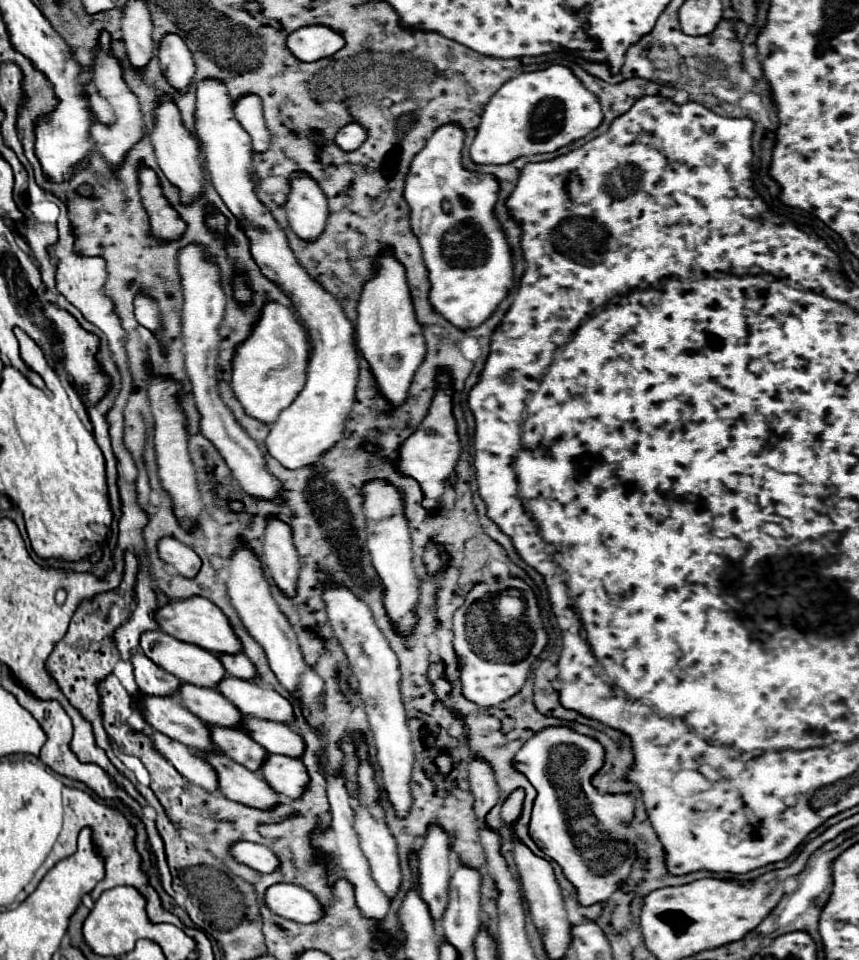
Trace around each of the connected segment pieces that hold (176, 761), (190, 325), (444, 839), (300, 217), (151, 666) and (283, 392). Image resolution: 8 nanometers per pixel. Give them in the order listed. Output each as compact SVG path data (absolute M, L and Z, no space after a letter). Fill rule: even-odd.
M154 733L156 749L178 769L180 775L184 775L190 783L214 793L218 789L218 779L214 779L214 771L206 767L206 759L198 759L198 755L192 753L186 745L162 735Z
M188 245L180 253L180 275L182 275L182 289L184 289L184 309L182 309L182 335L184 335L184 355L186 355L186 373L192 381L194 399L198 405L198 411L202 415L200 429L202 433L214 443L214 447L220 451L228 467L232 469L232 475L238 479L240 487L258 499L272 499L276 497L280 483L268 473L264 455L258 449L258 445L244 433L244 429L236 423L230 409L222 403L220 393L216 391L216 355L218 355L218 343L220 335L216 327L220 325L224 317L224 303L226 295L220 287L220 273L214 265L206 261L204 247L200 245Z
M426 827L422 847L418 847L418 873L420 895L428 903L432 919L440 919L452 877L452 839L442 827Z
M294 171L290 175L290 193L284 207L288 223L298 237L314 241L324 231L328 197L318 187L318 181L312 175L306 175L306 171Z
M134 655L132 665L134 665L134 679L142 695L170 695L170 697L178 695L180 679L170 675L168 671L162 671L162 667L158 667L146 655Z
M268 303L258 327L236 349L234 357L232 389L248 415L268 425L276 421L282 407L288 407L296 399L298 391L302 391L302 383L306 383L308 349L308 335L296 315L280 303Z

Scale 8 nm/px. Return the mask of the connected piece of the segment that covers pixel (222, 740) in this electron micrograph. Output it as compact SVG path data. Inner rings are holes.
M210 727L210 733L212 741L224 755L248 767L250 771L258 771L258 763L262 763L262 759L266 759L268 755L268 751L262 751L262 747L258 747L258 743L254 743L254 739L250 739L250 735L242 731L226 727Z

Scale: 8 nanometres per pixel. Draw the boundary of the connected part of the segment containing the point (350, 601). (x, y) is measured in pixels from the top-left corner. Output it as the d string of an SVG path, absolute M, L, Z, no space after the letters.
M328 587L324 591L324 601L326 601L326 611L328 611L334 637L342 645L346 659L350 663L350 669L354 671L358 679L358 691L364 701L368 721L370 721L370 727L376 739L378 765L382 769L384 789L396 809L396 815L406 817L410 803L412 803L408 783L410 783L414 753L410 747L410 731L406 725L406 715L404 715L404 705L402 705L402 695L400 695L402 675L400 675L398 657L390 649L386 637L376 627L368 605L356 599L346 587Z

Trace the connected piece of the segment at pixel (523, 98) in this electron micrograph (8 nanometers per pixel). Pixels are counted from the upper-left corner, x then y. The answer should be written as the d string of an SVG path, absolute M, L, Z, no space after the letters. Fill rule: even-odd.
M550 65L540 71L520 73L504 83L488 101L476 139L470 147L474 163L510 163L520 155L556 151L590 131L602 121L598 97L586 91L574 73L564 65Z

